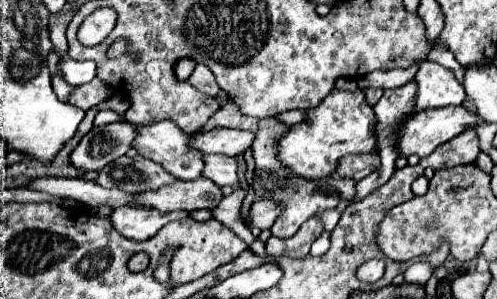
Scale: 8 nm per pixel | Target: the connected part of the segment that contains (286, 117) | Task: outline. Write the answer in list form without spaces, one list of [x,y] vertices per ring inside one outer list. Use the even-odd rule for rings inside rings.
[[[283,111],[283,113],[275,115],[275,119],[285,125],[293,125],[293,123],[299,123],[301,119],[305,119],[305,111]]]

